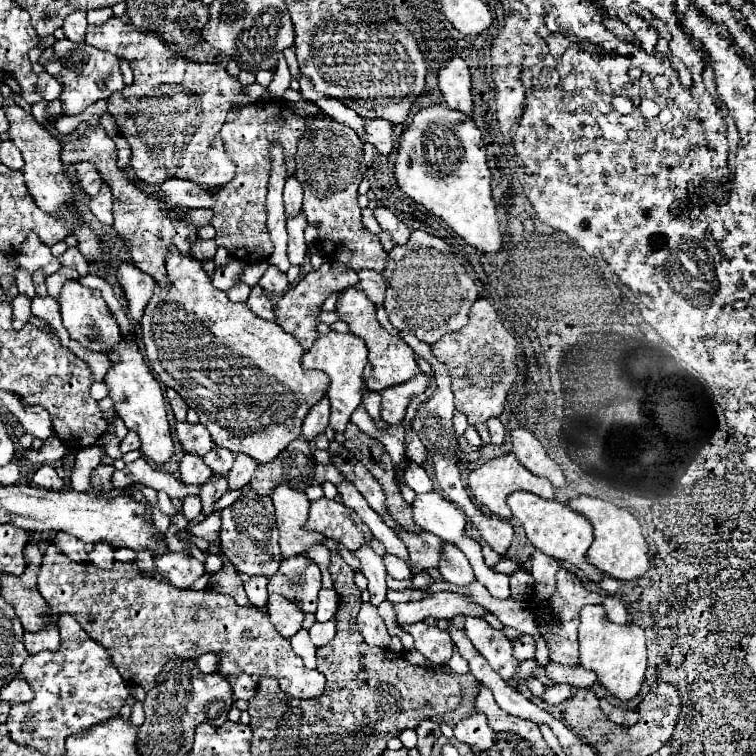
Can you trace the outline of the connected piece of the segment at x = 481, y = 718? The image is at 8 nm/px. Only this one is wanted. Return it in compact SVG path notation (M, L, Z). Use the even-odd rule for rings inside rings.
M475 710L455 726L455 738L473 746L473 752L489 750L493 744L493 730L489 730L485 714Z

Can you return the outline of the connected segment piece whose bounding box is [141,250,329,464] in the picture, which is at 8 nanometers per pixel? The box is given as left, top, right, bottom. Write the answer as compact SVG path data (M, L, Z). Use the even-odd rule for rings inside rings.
M171 250L165 266L171 288L157 288L141 318L143 342L151 370L161 384L177 390L187 406L199 414L199 422L211 432L217 446L247 454L259 464L271 462L301 434L305 416L319 398L327 394L329 376L319 370L305 370L301 366L301 358L305 354L301 342L275 322L257 318L245 302L231 302L225 292L211 284L211 278L203 272L195 258ZM267 356L277 356L277 360L269 364Z

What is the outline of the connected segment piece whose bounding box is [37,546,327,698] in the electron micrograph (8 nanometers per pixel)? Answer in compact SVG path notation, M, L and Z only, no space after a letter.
M47 546L47 550L45 550L45 554L43 554L43 564L41 564L41 572L39 572L39 580L37 580L37 588L39 588L39 592L41 592L41 596L47 600L47 604L49 604L49 608L53 610L53 614L71 614L79 624L81 624L81 628L93 638L93 640L97 640L97 642L101 642L101 646L107 650L107 654L111 656L111 660L113 660L113 664L115 664L115 668L119 670L119 674L127 680L127 682L131 682L131 684L141 684L145 690L151 690L155 684L157 684L157 674L161 672L161 668L165 666L165 662L169 662L169 660L173 660L173 658L181 658L181 660L189 660L189 658L199 658L201 654L205 654L205 652L213 652L215 656L219 656L219 666L217 666L217 674L221 674L223 678L235 678L235 676L241 676L241 674L257 674L257 676L269 676L269 678L277 678L279 680L279 688L285 692L285 694L289 694L289 696L293 696L293 698L317 698L317 696L321 696L323 692L325 692L325 676L319 672L319 670L309 670L309 668L305 668L303 666L303 662L301 662L301 658L291 650L291 644L289 644L289 640L287 638L283 638L281 634L277 634L277 630L275 630L275 626L269 622L269 614L265 612L265 608L261 608L261 610L257 610L257 606L239 606L231 596L227 596L227 594L219 594L219 592L213 592L213 590L181 590L181 588L175 588L173 584L169 584L169 582L159 582L159 580L155 580L155 578L151 578L151 576L145 576L133 562L113 562L113 568L111 570L99 570L99 568L95 568L93 564L89 564L89 562L81 562L81 564L77 564L77 562L71 562L71 560L67 560L65 558L65 554L61 554L55 546Z

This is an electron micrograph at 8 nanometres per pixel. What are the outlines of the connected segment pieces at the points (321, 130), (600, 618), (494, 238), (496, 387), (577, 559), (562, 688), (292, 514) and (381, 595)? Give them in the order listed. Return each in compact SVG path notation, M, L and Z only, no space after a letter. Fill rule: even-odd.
M313 120L307 124L299 148L295 154L297 170L295 176L305 190L303 212L307 222L317 228L317 246L325 258L361 272L365 268L373 272L383 272L387 264L387 250L381 246L379 236L369 232L361 222L361 208L357 204L357 188L365 176L363 162L363 144L355 130L339 122Z
M589 604L581 610L581 626L579 626L579 654L581 664L589 670L595 670L599 682L619 700L629 700L639 694L641 684L645 680L647 668L647 644L645 644L643 628L629 624L613 624L609 622L603 606Z
M425 108L423 118L413 118L399 138L395 178L403 192L411 192L415 202L437 212L469 246L481 252L503 248L501 222L491 194L487 148L469 116L451 108Z
M477 298L471 306L469 322L451 334L445 334L431 346L433 354L449 366L453 376L453 394L455 394L455 408L463 412L481 434L483 442L489 442L489 430L485 422L489 418L499 418L503 414L503 406L507 396L517 380L517 346L515 334L503 324L501 314L489 304L485 298Z
M513 492L507 498L507 504L509 504L513 516L525 526L525 534L535 548L539 548L547 556L575 564L593 582L603 580L601 570L595 570L595 566L589 562L589 558L585 558L585 554L593 542L593 524L583 514L569 510L569 506L565 502L545 500L537 494L529 494L529 492Z
M559 684L559 686L551 686L547 688L547 692L541 696L547 704L559 704L563 700L567 700L571 694L571 686L569 684Z
M281 484L273 490L271 498L277 516L279 546L283 558L305 554L325 542L323 534L305 530L305 522L309 518L309 498L303 492Z
M361 546L361 550L353 552L353 556L361 562L361 572L369 580L369 586L367 586L367 590L371 594L369 602L373 602L373 606L379 606L385 600L385 592L387 592L387 586L385 586L387 572L385 572L383 558L377 556L371 550L371 546Z

